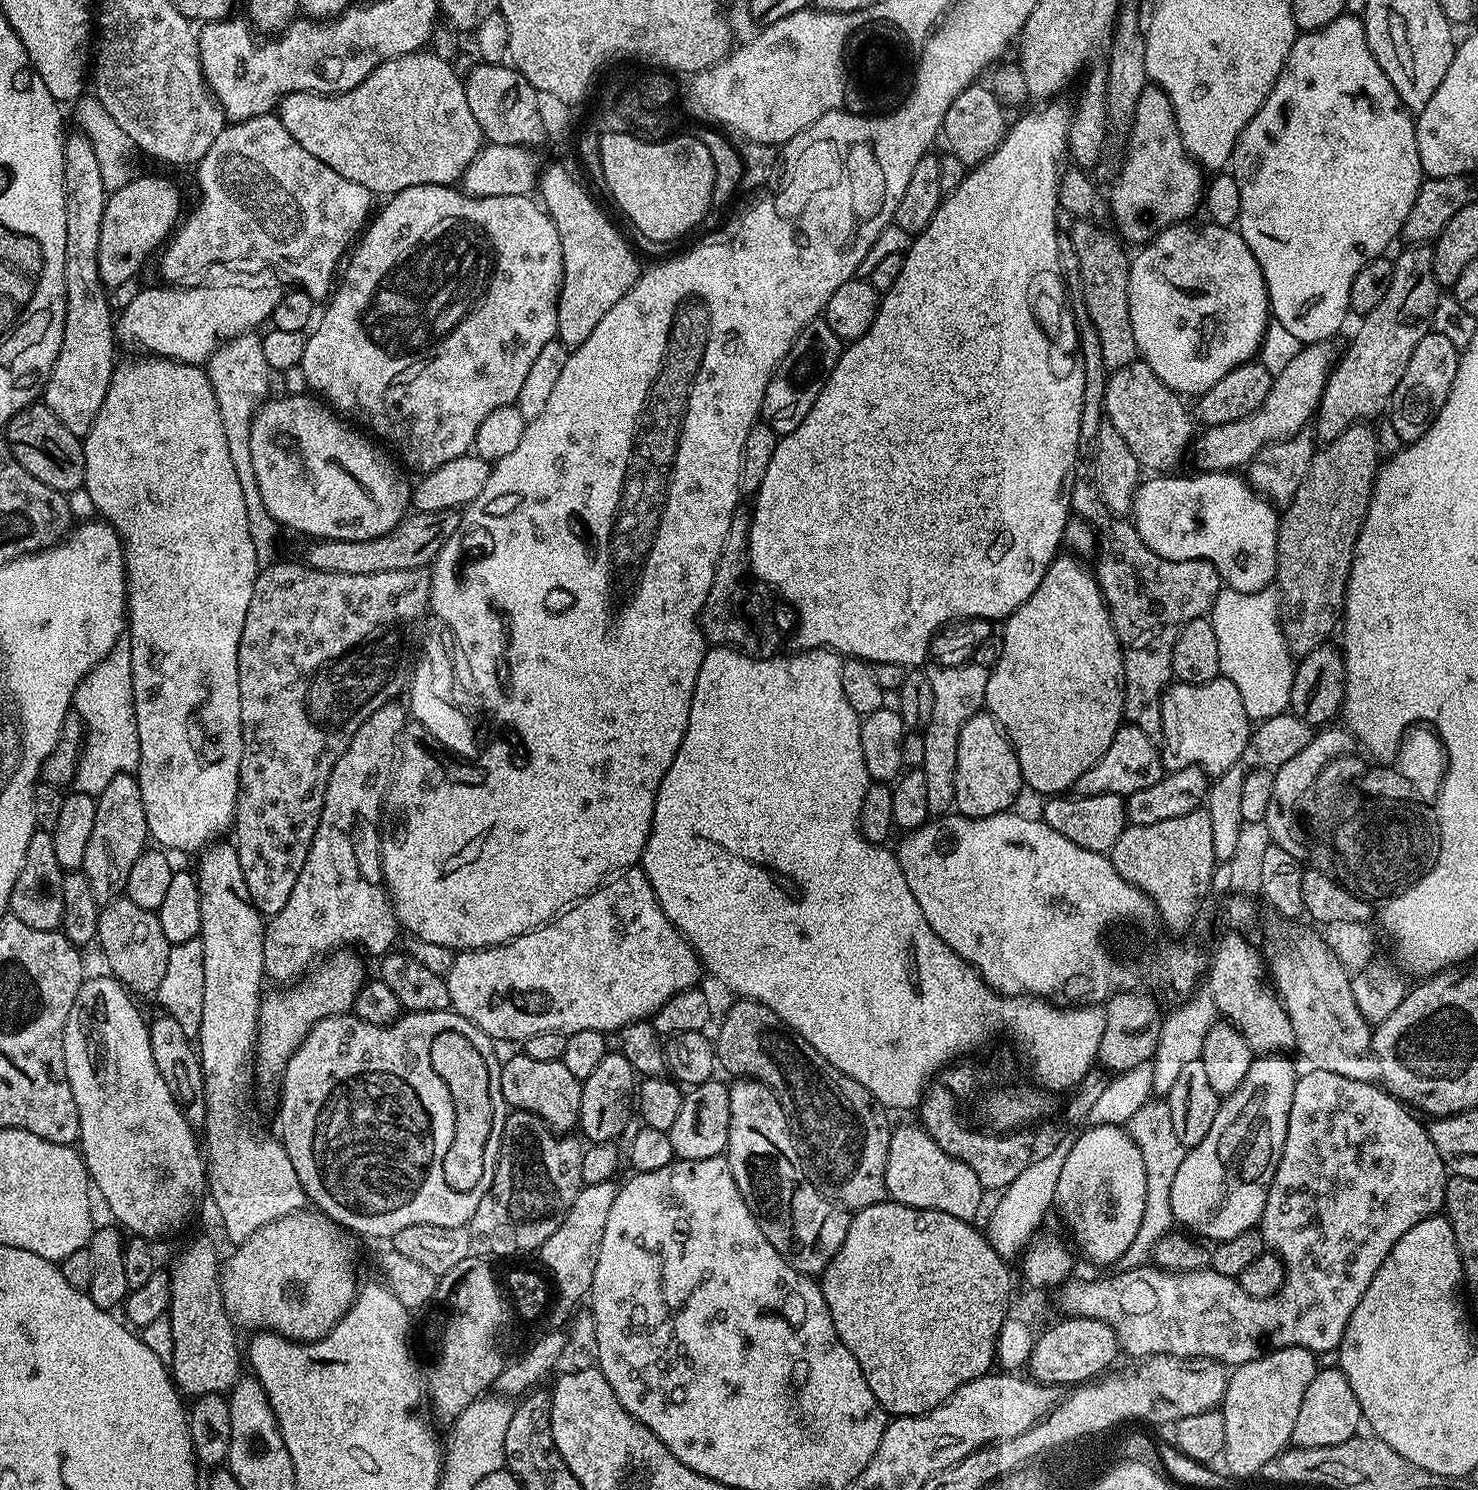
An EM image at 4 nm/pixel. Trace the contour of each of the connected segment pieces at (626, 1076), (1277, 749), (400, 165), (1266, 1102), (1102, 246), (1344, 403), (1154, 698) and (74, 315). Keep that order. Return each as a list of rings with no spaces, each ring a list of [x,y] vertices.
[[[610,1050],[602,1058],[602,1062],[598,1062],[594,1074],[590,1074],[590,1078],[582,1081],[582,1106],[580,1107],[580,1123],[579,1131],[584,1131],[583,1139],[593,1144],[607,1144],[616,1142],[622,1134],[623,1127],[626,1126],[627,1119],[634,1112],[634,1097],[638,1092],[638,1074],[634,1070],[634,1066],[630,1066],[630,1062],[626,1062],[626,1058],[618,1050]]]
[[[1291,712],[1275,715],[1274,718],[1261,721],[1251,731],[1246,749],[1242,752],[1242,758],[1211,783],[1206,797],[1206,811],[1210,814],[1210,826],[1213,827],[1214,854],[1219,863],[1229,863],[1236,849],[1240,828],[1244,821],[1241,802],[1246,774],[1255,768],[1267,768],[1269,770],[1279,768],[1283,762],[1288,762],[1294,758],[1294,755],[1312,741],[1314,736],[1313,727],[1302,722]]]
[[[432,50],[412,52],[409,56],[399,56],[393,60],[383,60],[361,84],[354,86],[349,92],[335,94],[321,94],[319,92],[289,92],[278,105],[278,115],[282,126],[290,130],[290,138],[302,146],[302,150],[314,154],[318,162],[326,162],[330,170],[338,170],[342,178],[350,178],[350,182],[358,182],[358,186],[366,186],[366,190],[377,197],[391,198],[396,193],[406,190],[410,186],[422,186],[423,184],[455,185],[463,177],[467,167],[475,160],[482,149],[482,133],[478,122],[474,122],[474,113],[470,111],[470,102],[466,102],[464,93],[464,80],[454,70],[451,63],[443,61]]]
[[[1284,1054],[1257,1055],[1252,1061],[1246,1078],[1242,1078],[1242,1086],[1238,1086],[1238,1090],[1234,1090],[1229,1096],[1221,1099],[1220,1105],[1218,1106],[1218,1114],[1214,1114],[1214,1123],[1206,1133],[1206,1138],[1202,1138],[1202,1142],[1198,1142],[1198,1146],[1187,1149],[1184,1153],[1184,1159],[1177,1163],[1176,1173],[1174,1174],[1174,1186],[1170,1186],[1170,1206],[1172,1207],[1173,1221],[1181,1229],[1187,1230],[1189,1233],[1195,1234],[1205,1241],[1219,1242],[1229,1240],[1230,1238],[1238,1238],[1238,1234],[1242,1234],[1243,1232],[1253,1231],[1259,1225],[1256,1223],[1262,1218],[1265,1219],[1266,1213],[1264,1207],[1266,1206],[1266,1198],[1268,1197],[1268,1188],[1272,1184],[1276,1167],[1282,1158],[1282,1146],[1286,1142],[1286,1126],[1290,1118],[1290,1106],[1294,1102],[1294,1086],[1296,1085],[1298,1075],[1298,1068],[1295,1068],[1287,1060],[1288,1058]]]
[[[1076,220],[1073,225],[1070,235],[1074,250],[1078,254],[1086,310],[1094,322],[1094,330],[1098,330],[1098,346],[1102,346],[1105,369],[1115,370],[1138,358],[1134,342],[1134,326],[1130,326],[1130,298],[1128,297],[1130,256],[1120,249],[1121,241],[1117,233],[1112,230],[1107,232],[1103,223]]]
[[[1408,246],[1405,249],[1400,257],[1395,257],[1386,298],[1382,298],[1374,310],[1363,313],[1361,320],[1364,321],[1352,345],[1342,352],[1328,373],[1328,381],[1314,417],[1317,441],[1333,440],[1351,424],[1371,421],[1371,416],[1379,417],[1387,409],[1398,382],[1402,382],[1402,374],[1406,374],[1406,362],[1410,362],[1414,346],[1422,342],[1426,333],[1433,331],[1432,319],[1442,288],[1434,278],[1432,248]]]
[[[1073,479],[1070,489],[1070,508],[1081,520],[1092,525],[1098,541],[1100,561],[1094,567],[1094,575],[1100,584],[1100,592],[1108,603],[1108,613],[1112,615],[1112,625],[1120,640],[1120,649],[1124,652],[1124,720],[1137,724],[1154,741],[1164,739],[1162,726],[1162,698],[1164,689],[1173,683],[1172,647],[1178,638],[1180,629],[1191,620],[1207,617],[1212,610],[1212,603],[1218,598],[1222,581],[1218,570],[1209,560],[1187,560],[1174,562],[1154,554],[1146,542],[1136,533],[1136,526],[1131,519],[1116,516],[1102,502],[1095,479]]]
[[[79,130],[64,137],[64,197],[66,198],[66,322],[58,358],[50,370],[42,403],[70,430],[85,437],[102,410],[112,369],[117,363],[118,337],[114,327],[114,308],[108,305],[109,289],[98,274],[98,237],[102,234],[102,214],[110,192],[102,182],[98,154]]]

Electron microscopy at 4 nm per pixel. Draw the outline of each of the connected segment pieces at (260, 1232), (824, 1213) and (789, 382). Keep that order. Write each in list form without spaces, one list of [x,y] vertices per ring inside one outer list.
[[[308,1211],[291,1212],[274,1222],[270,1222],[266,1226],[262,1226],[258,1230],[254,1230],[254,1234],[250,1234],[250,1238],[246,1238],[242,1243],[235,1245],[231,1249],[233,1251],[232,1257],[223,1261],[220,1269],[220,1292],[224,1296],[224,1309],[228,1311],[228,1317],[231,1318],[233,1325],[237,1329],[267,1330],[276,1332],[279,1336],[285,1336],[287,1340],[299,1340],[302,1344],[309,1344],[315,1340],[322,1339],[326,1334],[330,1334],[333,1326],[348,1313],[352,1299],[358,1291],[358,1279],[356,1280],[356,1272],[352,1269],[352,1252],[348,1249],[347,1242],[340,1237],[342,1235],[341,1229],[333,1221],[319,1211]]]
[[[740,1078],[729,1087],[730,1094],[730,1134],[726,1155],[728,1165],[734,1174],[740,1196],[748,1203],[756,1215],[762,1234],[804,1276],[819,1277],[825,1266],[838,1254],[846,1238],[849,1213],[839,1204],[833,1204],[815,1186],[808,1181],[802,1162],[798,1158],[796,1144],[792,1141],[792,1132],[788,1129],[788,1116],[778,1102],[778,1098],[767,1084],[761,1080]]]
[[[824,319],[810,320],[800,329],[794,346],[790,346],[786,358],[780,360],[776,373],[770,378],[760,407],[763,423],[770,425],[777,437],[790,434],[802,426],[802,418],[806,418],[806,414],[810,414],[810,406],[818,402],[818,394],[822,394],[841,351],[842,341]]]

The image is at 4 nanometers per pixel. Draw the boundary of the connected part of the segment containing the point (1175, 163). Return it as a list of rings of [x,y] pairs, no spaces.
[[[1149,86],[1138,98],[1138,110],[1134,110],[1134,122],[1126,133],[1128,149],[1124,152],[1124,161],[1120,164],[1120,173],[1112,184],[1110,191],[1110,216],[1116,219],[1115,229],[1125,241],[1143,246],[1171,224],[1188,222],[1196,211],[1201,211],[1205,199],[1206,177],[1199,164],[1189,156],[1180,137],[1180,131],[1170,106],[1170,98],[1162,89]]]

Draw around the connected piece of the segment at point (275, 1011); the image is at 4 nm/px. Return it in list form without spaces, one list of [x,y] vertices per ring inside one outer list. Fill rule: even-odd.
[[[337,950],[291,986],[280,986],[275,989],[277,992],[265,991],[263,993],[260,1002],[260,1021],[256,1024],[256,1047],[254,1049],[254,1076],[259,1083],[261,1080],[264,1084],[275,1085],[283,1077],[294,1050],[298,1050],[298,1046],[308,1037],[312,1027],[322,1022],[322,1018],[343,1016],[355,1009],[358,990],[366,979],[363,959],[365,960],[365,957],[359,951]]]

